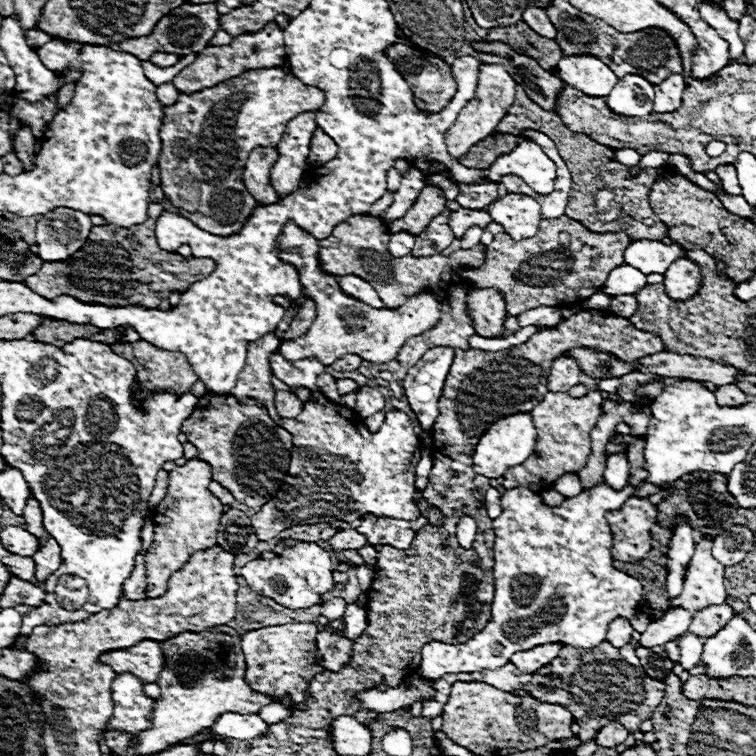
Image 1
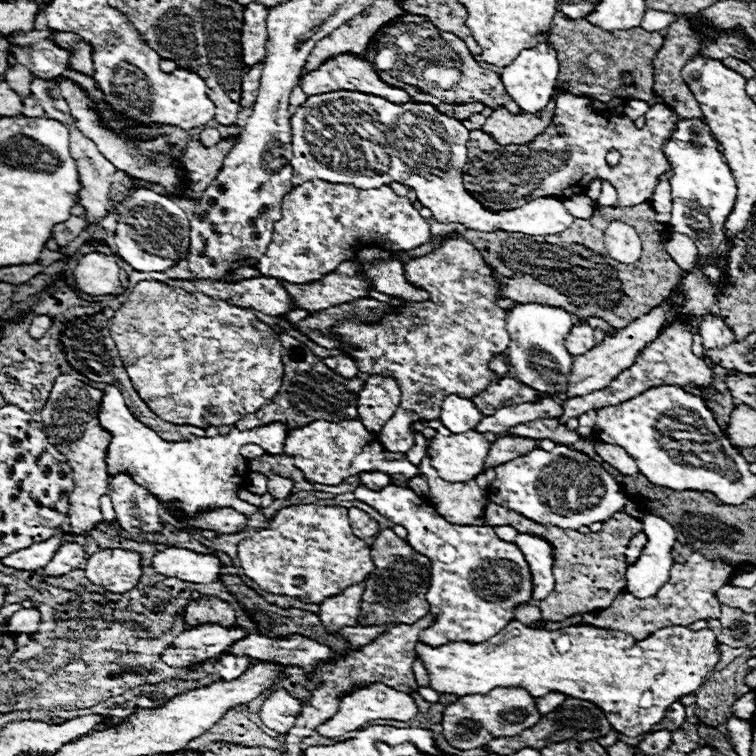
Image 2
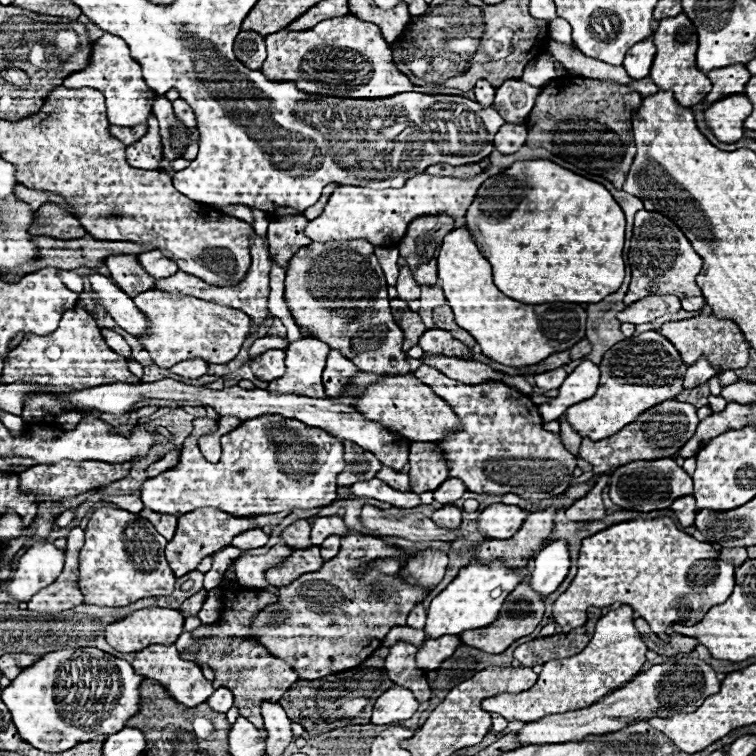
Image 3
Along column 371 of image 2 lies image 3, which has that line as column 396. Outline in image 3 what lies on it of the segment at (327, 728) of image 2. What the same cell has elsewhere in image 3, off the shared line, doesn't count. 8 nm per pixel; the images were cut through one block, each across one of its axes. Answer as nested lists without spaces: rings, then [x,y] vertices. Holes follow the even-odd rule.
[[[394,686],[386,690],[374,704],[372,724],[390,724],[396,720],[408,720],[418,710],[418,702],[408,688]]]

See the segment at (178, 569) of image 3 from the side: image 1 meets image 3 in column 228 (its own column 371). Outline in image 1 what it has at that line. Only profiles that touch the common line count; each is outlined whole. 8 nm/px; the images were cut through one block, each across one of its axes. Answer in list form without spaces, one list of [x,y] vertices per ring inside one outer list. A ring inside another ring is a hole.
[[[366,514],[362,518],[358,532],[362,532],[370,544],[390,544],[400,550],[408,548],[416,536],[416,532],[410,530],[410,522],[400,522],[396,518],[376,518],[374,514]]]

